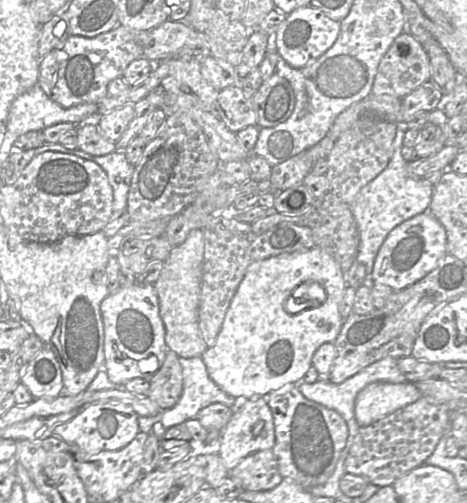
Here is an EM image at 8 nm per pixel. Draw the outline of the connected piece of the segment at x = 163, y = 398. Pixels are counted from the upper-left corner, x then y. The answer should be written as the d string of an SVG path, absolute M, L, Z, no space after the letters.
M169 350L157 370L147 379L145 397L156 409L162 409L175 404L180 390L181 372L178 356Z

